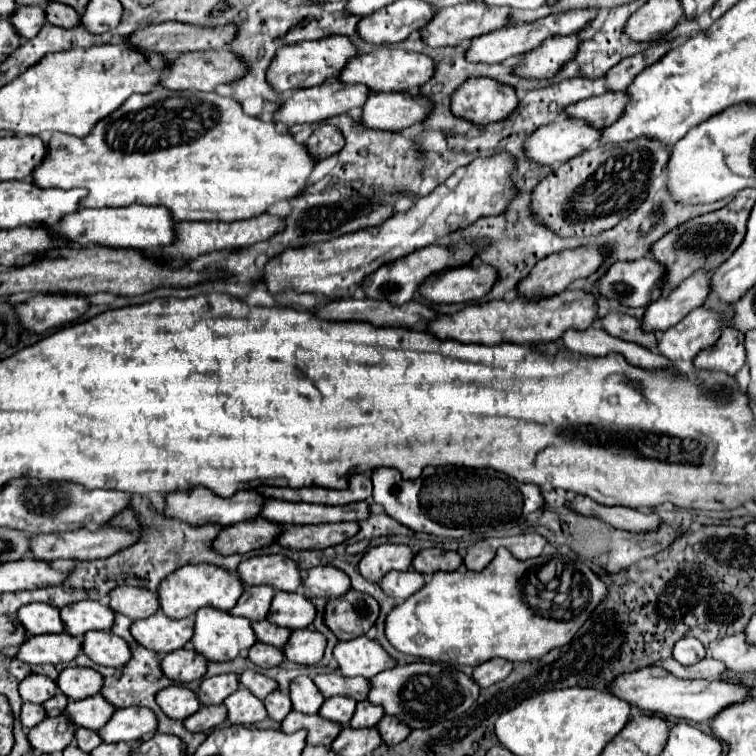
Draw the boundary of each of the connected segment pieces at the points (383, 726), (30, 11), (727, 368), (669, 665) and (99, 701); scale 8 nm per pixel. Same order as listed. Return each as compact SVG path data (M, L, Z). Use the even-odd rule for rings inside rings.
M384 716L382 722L380 722L376 728L378 728L382 740L384 740L388 746L404 742L404 740L408 738L408 734L410 734L410 728L408 728L406 724L402 724L402 720L396 718L396 716Z
M40 6L18 8L18 12L14 12L10 22L14 26L18 26L20 36L24 36L26 40L32 40L42 30L42 26L46 24L46 12Z
M724 328L718 342L710 348L704 348L696 358L696 368L708 370L724 370L728 374L736 374L746 362L744 334L734 328Z
M672 658L672 660L666 660L666 662L658 662L656 666L670 670L678 678L708 678L708 680L714 680L714 678L720 678L726 672L726 666L718 660L714 660L714 658L704 658L702 662L698 662L694 666L682 666Z
M90 696L84 700L76 700L66 706L64 716L68 716L76 726L90 728L90 730L100 730L116 712L116 708L102 696Z

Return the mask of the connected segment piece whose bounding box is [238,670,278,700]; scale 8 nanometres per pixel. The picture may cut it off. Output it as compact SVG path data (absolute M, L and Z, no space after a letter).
M246 670L242 676L238 676L238 680L244 688L248 688L260 700L264 700L270 692L278 690L278 682L274 678L268 678L260 672L254 672L254 670Z

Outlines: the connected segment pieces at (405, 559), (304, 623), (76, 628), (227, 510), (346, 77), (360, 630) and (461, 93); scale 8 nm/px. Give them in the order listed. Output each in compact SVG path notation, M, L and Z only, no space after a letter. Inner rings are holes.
M380 544L370 548L360 560L360 572L366 580L380 582L390 570L410 570L414 552L406 544Z
M276 592L268 620L292 630L308 628L316 618L316 606L298 592Z
M90 600L64 606L60 610L60 616L66 624L66 632L76 638L82 638L90 630L110 630L114 624L114 610Z
M198 488L198 492L168 494L166 496L166 516L168 518L180 518L184 522L198 524L198 526L208 524L208 522L218 522L222 526L230 526L230 524L236 524L236 522L254 520L262 512L266 500L268 498L254 488L250 492L236 492L234 496L230 496L230 500L218 500L218 496L210 496L210 492L202 492L202 488Z
M378 46L374 52L360 54L346 68L342 70L342 82L360 82L366 84L370 90L376 92L390 92L390 90L408 90L408 88L420 88L434 76L434 60L426 54L418 52L408 52L408 50L398 50L398 48L388 48L388 46Z
M348 590L344 596L328 600L324 622L338 640L352 640L366 634L378 614L378 602L370 594Z
M470 78L452 96L452 112L474 124L500 122L516 106L518 96L514 86L490 78Z

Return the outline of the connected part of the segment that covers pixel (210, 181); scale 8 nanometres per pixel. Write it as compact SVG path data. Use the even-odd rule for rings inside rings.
M154 88L150 96L130 96L122 108L106 116L106 120L100 120L94 132L86 138L70 136L70 134L52 134L48 140L48 156L46 160L34 170L34 182L40 188L86 188L88 196L82 200L82 206L86 208L104 208L104 206L130 206L130 204L146 204L146 206L166 206L172 212L172 218L182 222L182 220L248 220L260 214L266 214L268 208L274 202L280 200L292 200L300 196L306 190L308 178L316 166L314 156L308 152L308 148L300 142L294 140L290 132L276 132L276 122L274 120L262 120L258 116L248 116L242 112L240 102L234 98L224 98L218 96L216 92L190 92L190 90L172 90L172 88Z

